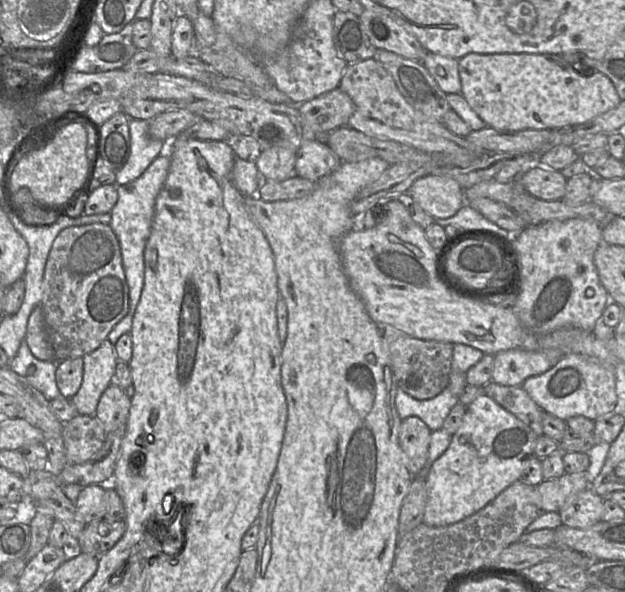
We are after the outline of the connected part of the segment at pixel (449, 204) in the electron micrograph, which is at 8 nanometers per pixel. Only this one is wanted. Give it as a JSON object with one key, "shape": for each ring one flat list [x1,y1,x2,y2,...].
{"shape":[[444,175,420,177,414,181,408,193,433,219,450,218,465,204,464,189,456,180]]}

